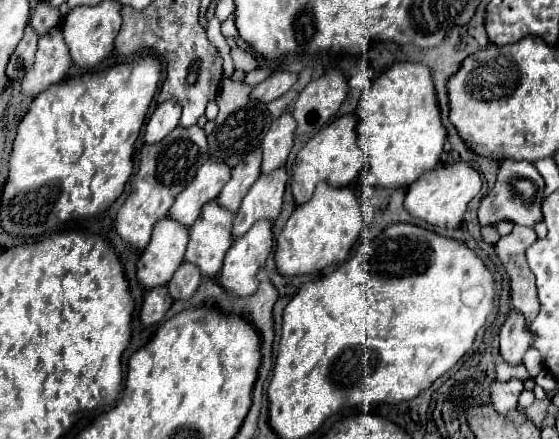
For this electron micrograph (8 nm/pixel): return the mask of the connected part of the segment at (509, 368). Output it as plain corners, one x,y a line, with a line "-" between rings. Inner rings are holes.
498,357
496,359
496,377
498,377
498,381
508,381
512,377
526,381
530,377
530,373
526,371
524,365
506,365
506,361
502,361
502,357

